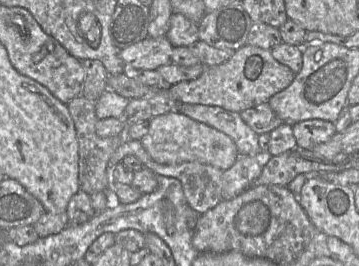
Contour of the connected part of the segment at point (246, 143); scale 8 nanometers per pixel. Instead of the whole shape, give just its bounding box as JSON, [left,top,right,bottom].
[178,103,261,156]

